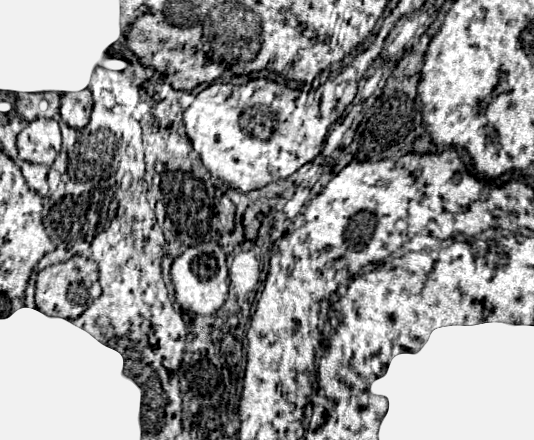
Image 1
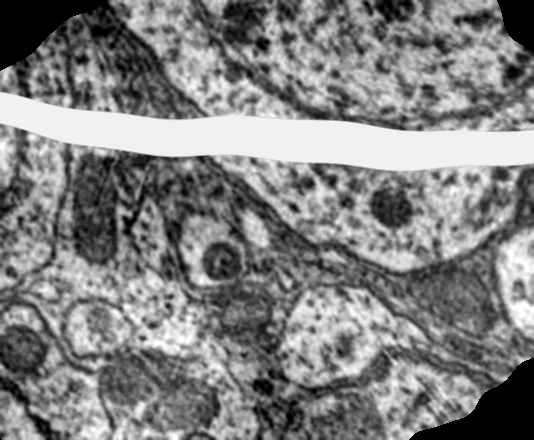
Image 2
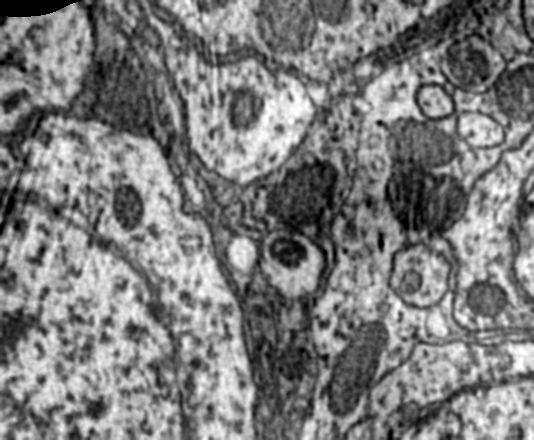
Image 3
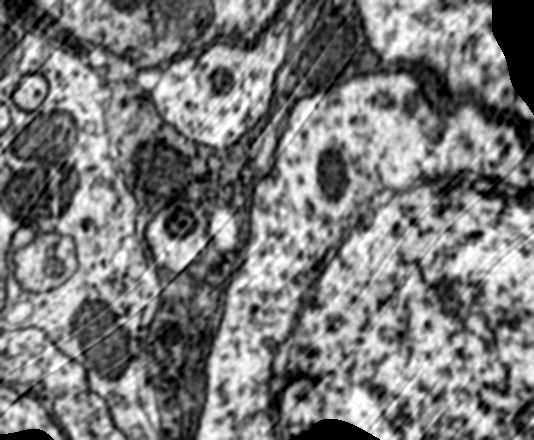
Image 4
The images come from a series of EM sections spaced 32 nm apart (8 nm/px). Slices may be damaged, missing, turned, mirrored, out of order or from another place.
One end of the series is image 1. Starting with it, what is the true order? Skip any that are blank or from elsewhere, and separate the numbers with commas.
1, 3, 4, 2

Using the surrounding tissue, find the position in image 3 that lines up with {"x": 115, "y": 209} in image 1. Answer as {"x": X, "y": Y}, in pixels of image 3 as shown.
{"x": 388, "y": 193}

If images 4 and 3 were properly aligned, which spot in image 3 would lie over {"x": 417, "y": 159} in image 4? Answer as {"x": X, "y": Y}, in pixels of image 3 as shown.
{"x": 40, "y": 175}

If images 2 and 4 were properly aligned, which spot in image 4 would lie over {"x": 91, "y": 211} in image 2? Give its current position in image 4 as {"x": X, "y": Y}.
{"x": 96, "y": 337}

